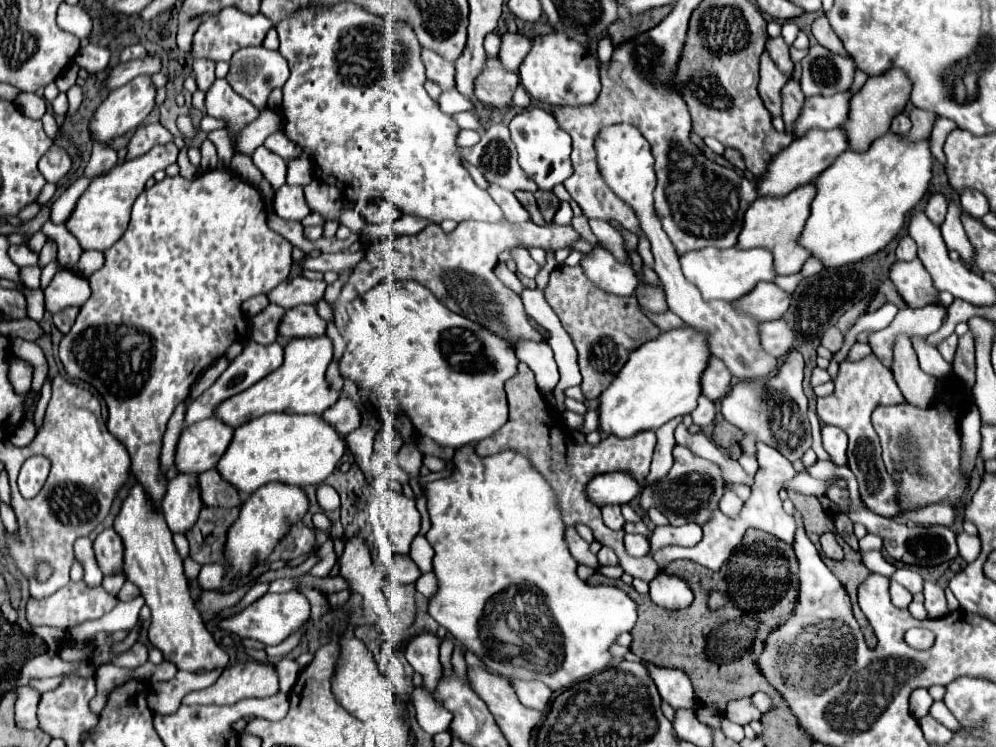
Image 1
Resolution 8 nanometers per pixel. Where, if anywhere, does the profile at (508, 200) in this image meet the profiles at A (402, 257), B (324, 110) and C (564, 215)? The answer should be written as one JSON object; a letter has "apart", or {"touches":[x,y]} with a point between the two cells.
{"A":{"touches":[517,223]},"B":{"touches":[497,204]},"C":"apart"}

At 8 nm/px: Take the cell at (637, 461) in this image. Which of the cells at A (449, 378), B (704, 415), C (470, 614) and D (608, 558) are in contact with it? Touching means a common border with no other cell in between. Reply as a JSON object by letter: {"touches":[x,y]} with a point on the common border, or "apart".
{"A":{"touches":[507,404]},"B":"apart","C":{"touches":[535,468]},"D":{"touches":[613,551]}}

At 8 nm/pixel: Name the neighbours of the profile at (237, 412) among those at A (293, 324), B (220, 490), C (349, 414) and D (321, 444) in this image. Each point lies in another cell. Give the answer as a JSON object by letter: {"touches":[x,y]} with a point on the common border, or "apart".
{"A":{"touches":[306,336]},"B":"apart","C":{"touches":[332,404]},"D":{"touches":[278,412]}}

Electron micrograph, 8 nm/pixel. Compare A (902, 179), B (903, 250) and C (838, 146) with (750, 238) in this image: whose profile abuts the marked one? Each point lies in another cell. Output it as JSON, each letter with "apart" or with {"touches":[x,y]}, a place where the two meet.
{"A":{"touches":[806,222]},"B":"apart","C":{"touches":[785,193]}}

